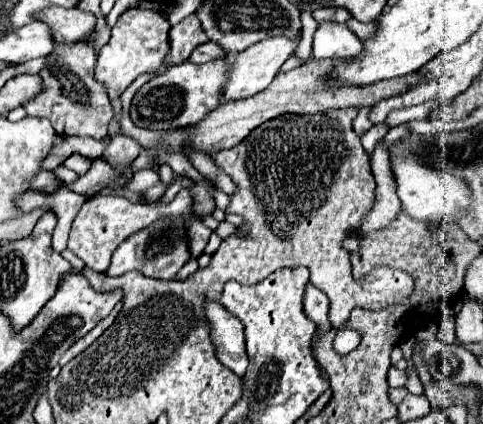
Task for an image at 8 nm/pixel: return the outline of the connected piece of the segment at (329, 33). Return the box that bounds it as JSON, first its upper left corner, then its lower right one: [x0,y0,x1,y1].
[313,23,361,59]

